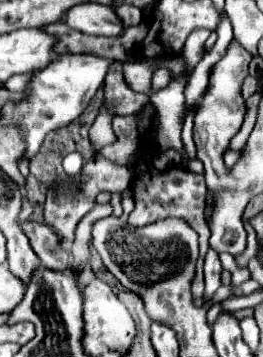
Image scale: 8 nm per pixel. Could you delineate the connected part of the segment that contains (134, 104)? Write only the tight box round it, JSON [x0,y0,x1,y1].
[104,60,148,114]

